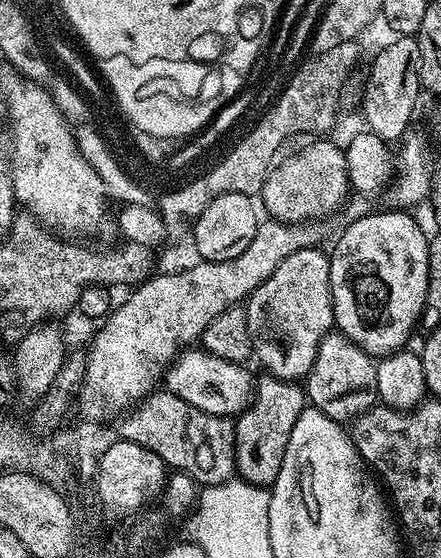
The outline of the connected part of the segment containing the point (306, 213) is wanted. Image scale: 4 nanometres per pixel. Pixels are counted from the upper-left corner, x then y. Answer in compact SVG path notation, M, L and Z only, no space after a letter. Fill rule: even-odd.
M328 137L313 138L305 142L308 144L301 151L285 154L269 170L262 192L262 207L265 212L268 210L271 218L279 223L304 225L334 214L343 205L344 198L350 195L346 157L343 150L339 146L336 148L330 140Z

